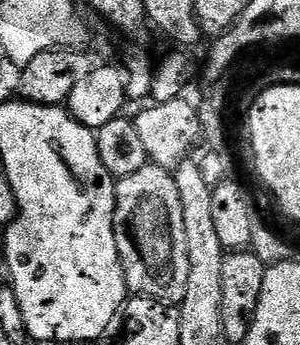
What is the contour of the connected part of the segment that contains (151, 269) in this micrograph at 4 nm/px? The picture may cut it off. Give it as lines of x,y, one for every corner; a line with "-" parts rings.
149,165
117,182
114,237
118,241
118,257
122,261
129,292
136,297
156,299
159,303
180,304
182,297
186,297
190,257
186,257
186,225
182,221
182,201
178,201
176,176
169,168

